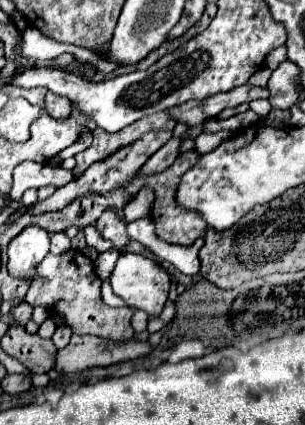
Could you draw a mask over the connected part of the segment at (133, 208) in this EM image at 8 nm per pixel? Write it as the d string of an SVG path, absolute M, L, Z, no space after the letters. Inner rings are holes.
M141 188L139 194L123 208L125 218L127 218L129 222L133 222L133 220L137 220L137 218L149 216L153 207L154 198L155 196L151 190Z

